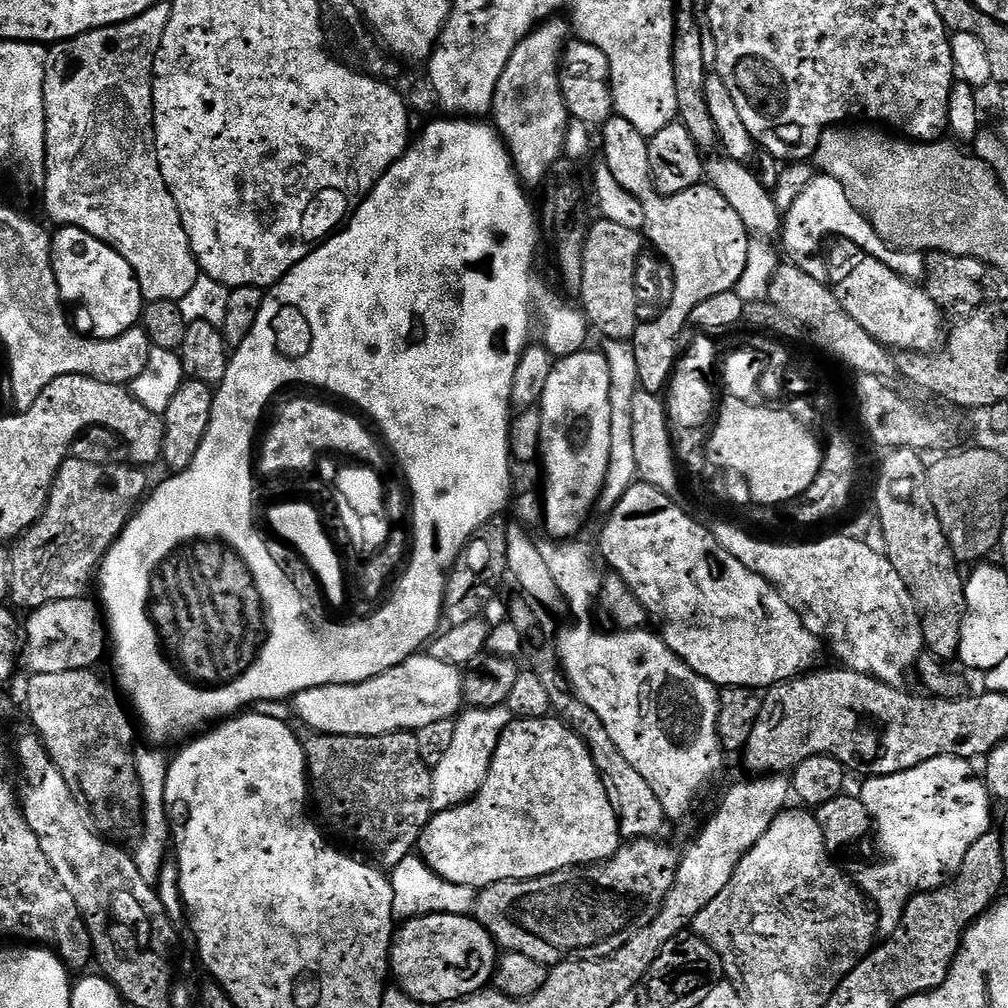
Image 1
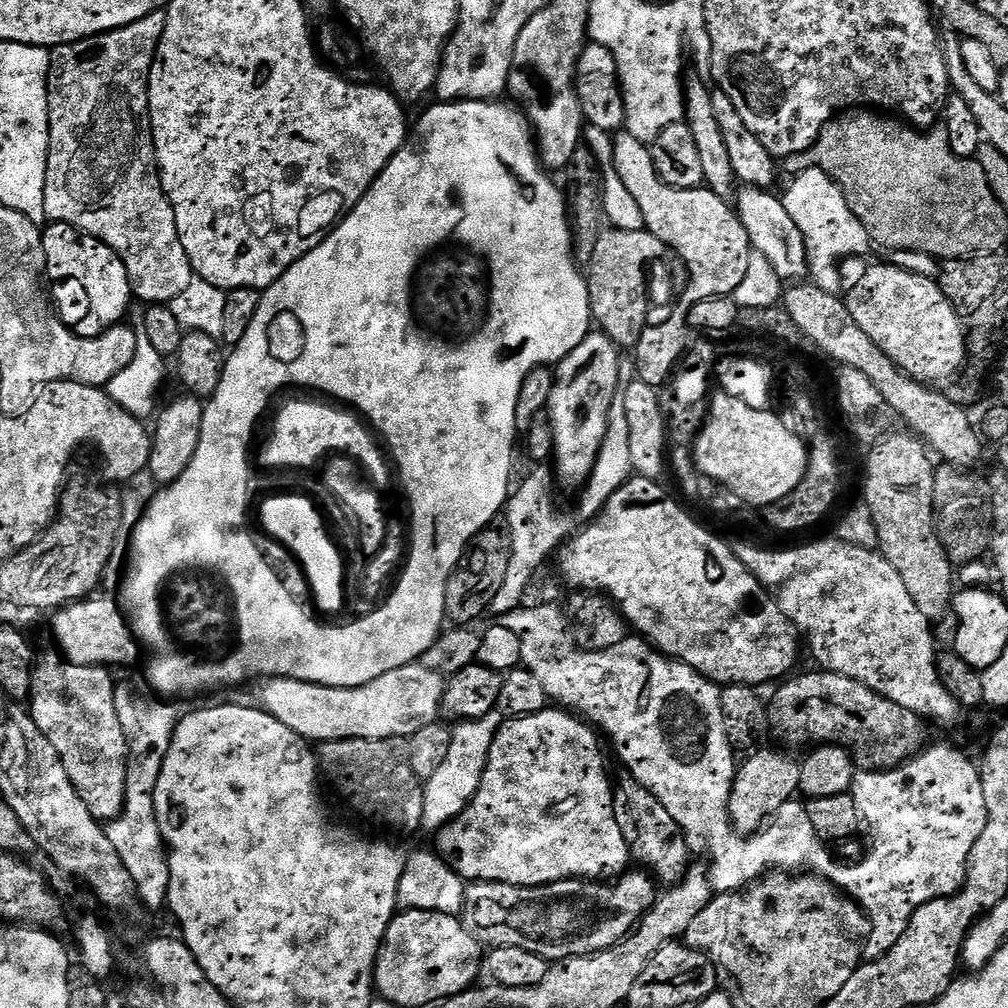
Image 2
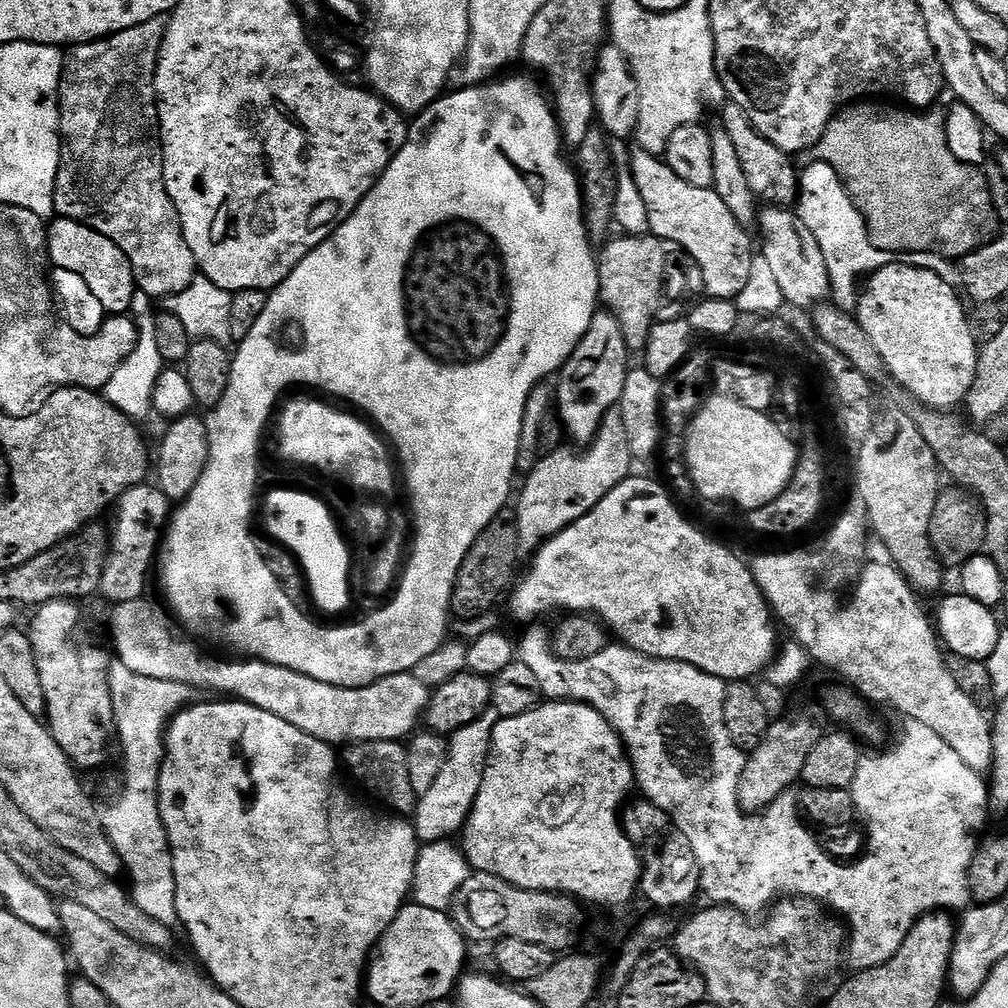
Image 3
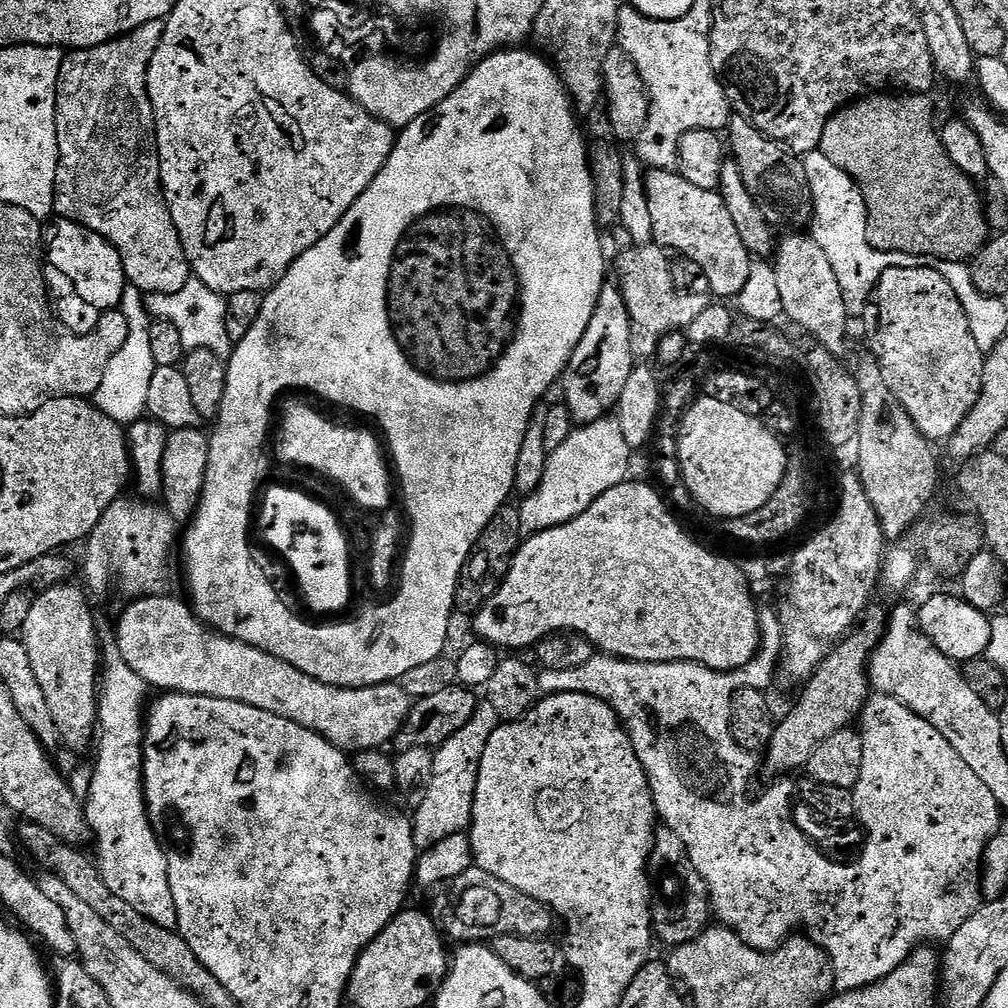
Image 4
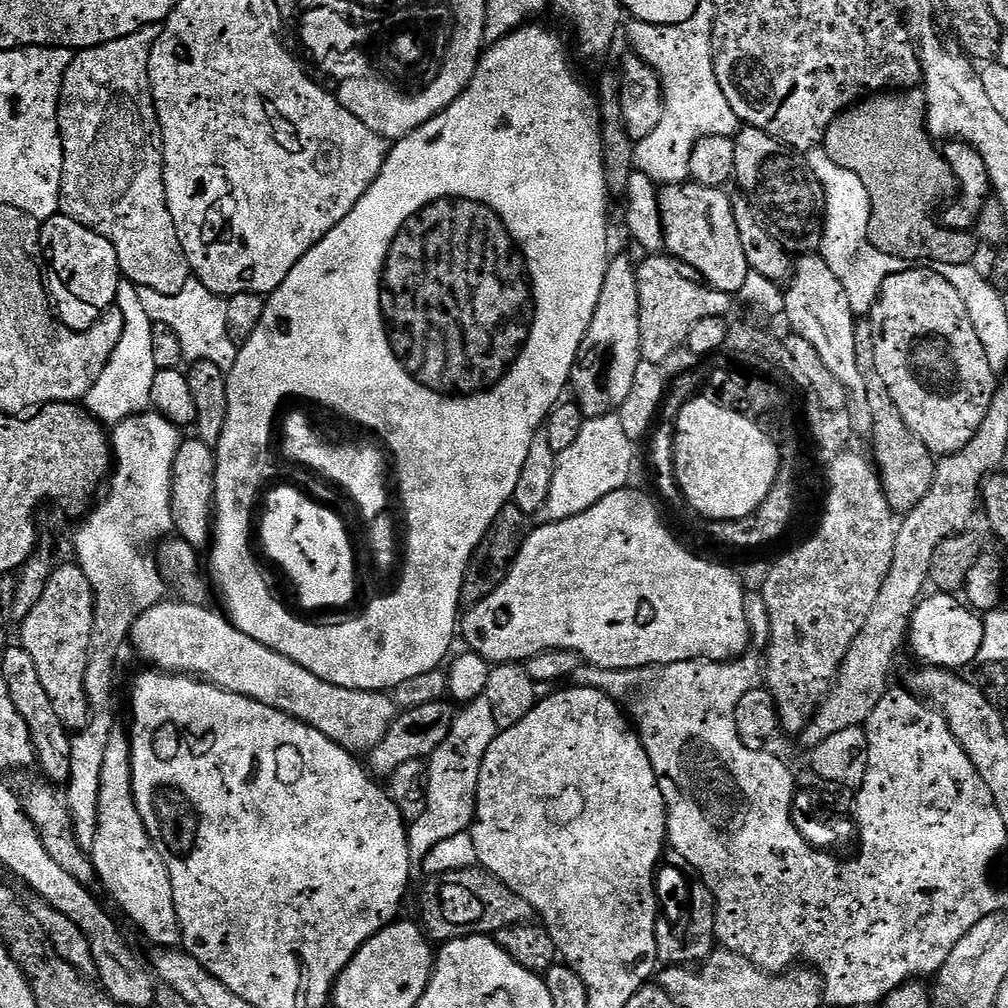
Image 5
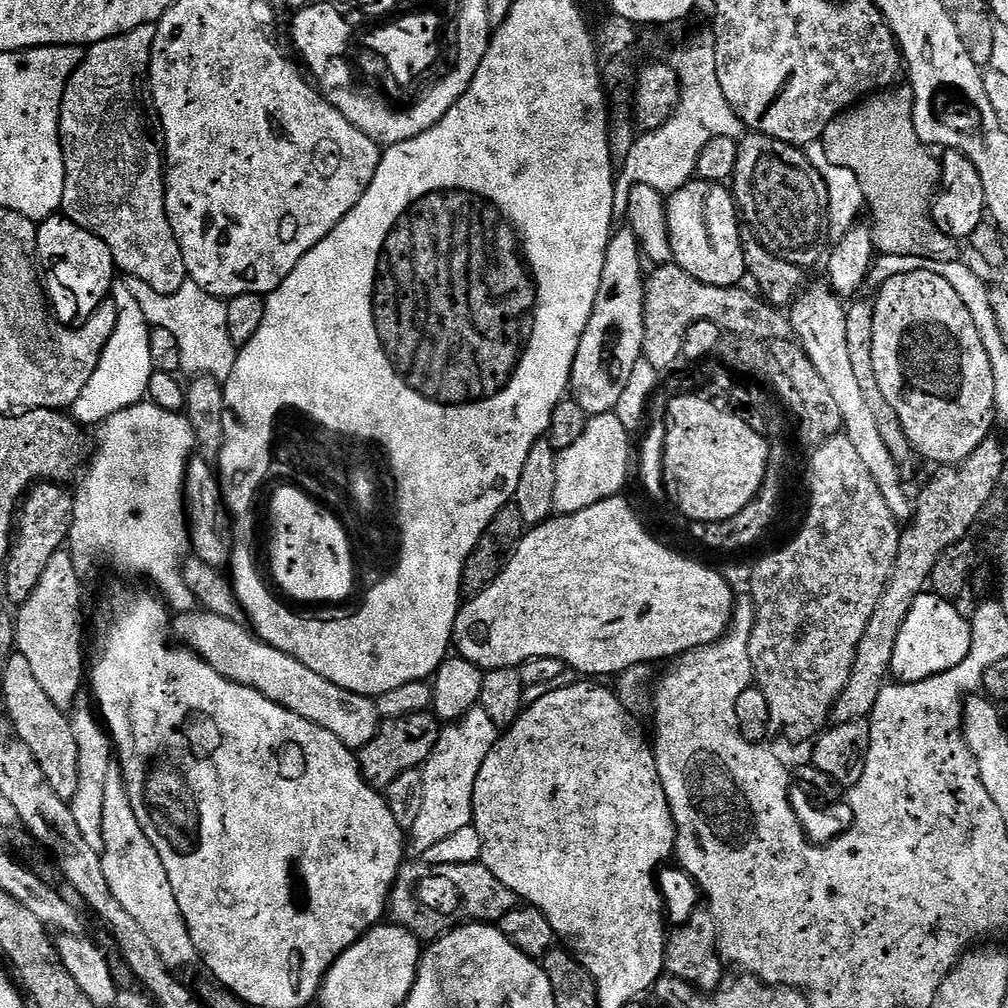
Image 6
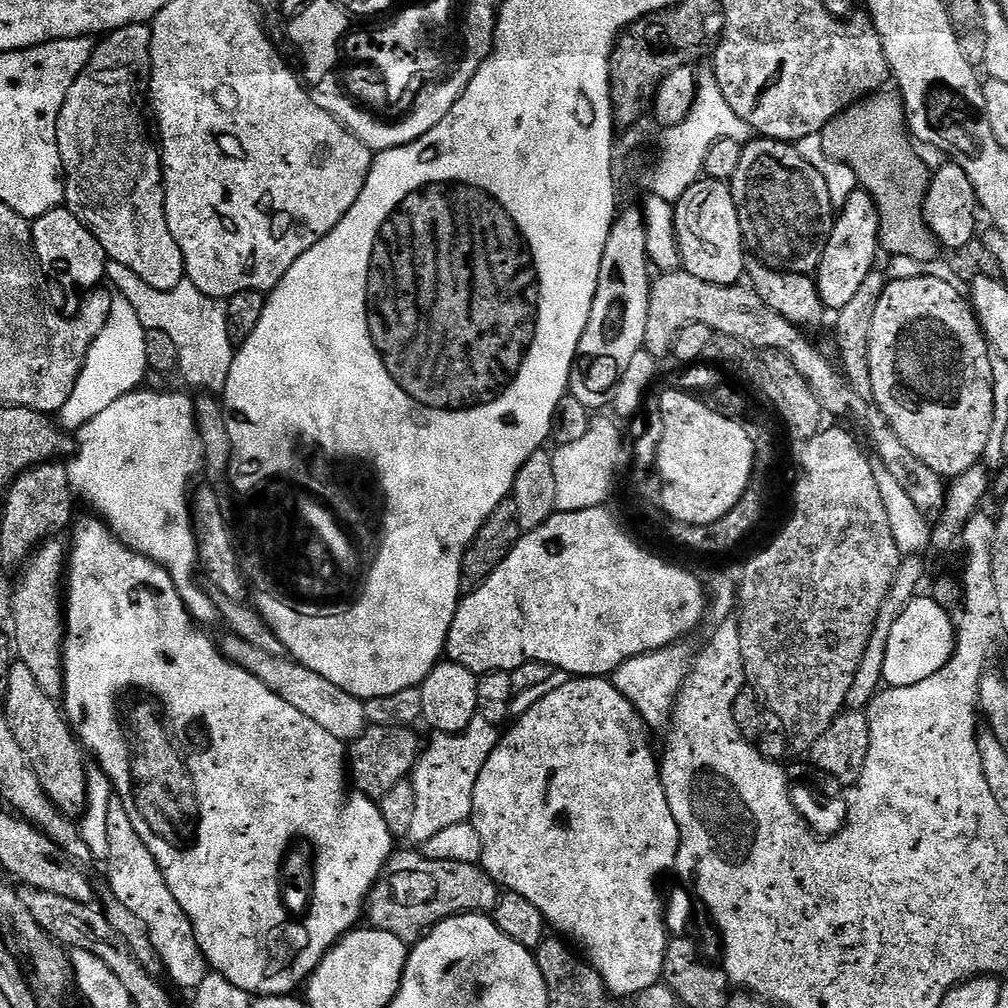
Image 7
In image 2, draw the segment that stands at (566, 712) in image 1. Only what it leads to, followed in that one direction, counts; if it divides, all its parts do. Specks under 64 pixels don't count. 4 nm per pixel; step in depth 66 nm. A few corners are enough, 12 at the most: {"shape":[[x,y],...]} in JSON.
{"shape":[[627,774],[612,789],[631,859],[680,884],[690,849],[666,806]]}

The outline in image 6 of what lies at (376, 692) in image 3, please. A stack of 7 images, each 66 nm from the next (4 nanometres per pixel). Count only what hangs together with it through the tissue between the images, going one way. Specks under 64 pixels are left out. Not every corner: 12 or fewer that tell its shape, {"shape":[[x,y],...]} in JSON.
{"shape":[[197,610],[170,632],[222,678],[364,748],[382,723],[354,694],[244,624]]}

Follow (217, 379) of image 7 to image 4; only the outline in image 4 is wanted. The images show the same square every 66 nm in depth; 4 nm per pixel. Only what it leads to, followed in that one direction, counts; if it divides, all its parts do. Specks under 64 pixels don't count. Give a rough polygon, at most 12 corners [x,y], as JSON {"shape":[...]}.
{"shape":[[189,278],[149,292],[152,318],[174,322],[185,349],[225,358],[227,299]]}

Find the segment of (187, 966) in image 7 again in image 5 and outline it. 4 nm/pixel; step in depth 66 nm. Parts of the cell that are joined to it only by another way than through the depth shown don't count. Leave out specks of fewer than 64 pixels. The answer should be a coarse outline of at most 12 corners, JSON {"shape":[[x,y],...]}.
{"shape":[[113,727],[90,855],[159,947],[181,939],[173,883],[137,812]]}

